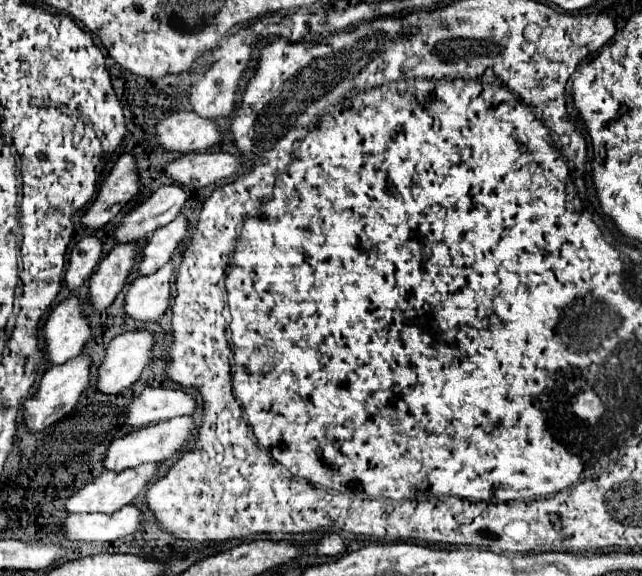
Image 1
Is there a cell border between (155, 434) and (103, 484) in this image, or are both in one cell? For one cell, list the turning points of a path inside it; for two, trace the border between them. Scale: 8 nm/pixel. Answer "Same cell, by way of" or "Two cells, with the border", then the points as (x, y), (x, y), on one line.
Two cells, with the border (106, 470), (120, 472), (127, 470), (127, 468), (139, 467), (144, 463), (161, 462)

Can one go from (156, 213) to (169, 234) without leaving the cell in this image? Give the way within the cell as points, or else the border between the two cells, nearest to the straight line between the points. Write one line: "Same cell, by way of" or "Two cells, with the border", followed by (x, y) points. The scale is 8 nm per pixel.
Two cells, with the border (144, 242), (147, 238), (150, 238), (150, 235), (156, 229), (168, 225), (170, 221), (173, 221), (181, 213)

